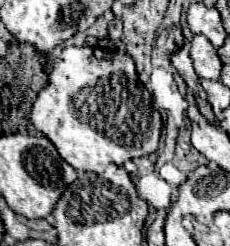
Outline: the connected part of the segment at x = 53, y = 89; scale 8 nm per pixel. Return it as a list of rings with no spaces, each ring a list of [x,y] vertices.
[[[64,47],[62,53],[54,59],[54,69],[48,77],[48,85],[38,93],[30,121],[42,131],[58,149],[62,159],[78,171],[102,173],[110,163],[122,165],[128,159],[150,155],[158,149],[158,139],[162,131],[162,117],[152,105],[152,95],[138,81],[136,65],[130,55],[120,55],[114,49],[102,47]]]

